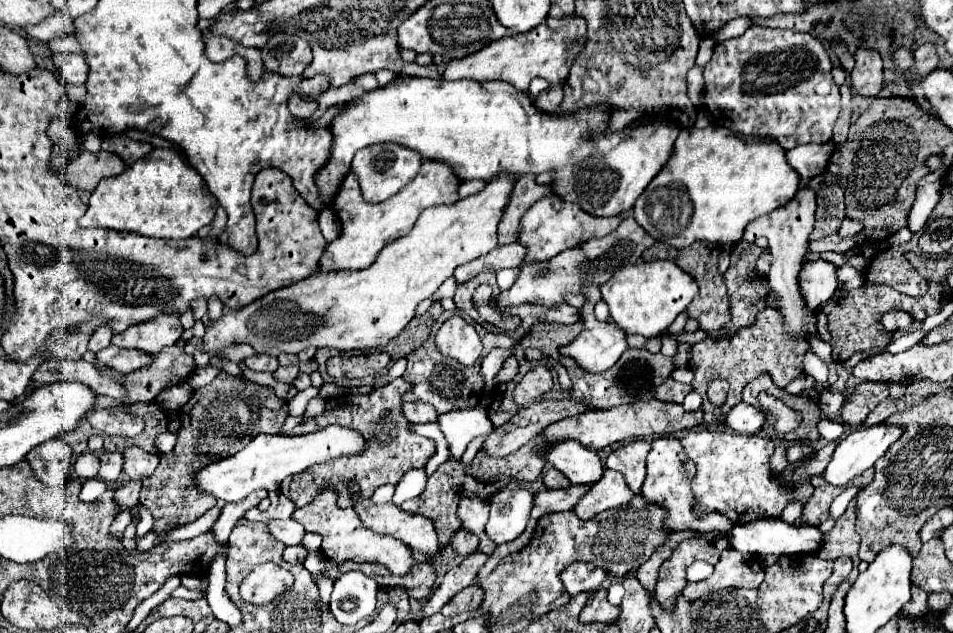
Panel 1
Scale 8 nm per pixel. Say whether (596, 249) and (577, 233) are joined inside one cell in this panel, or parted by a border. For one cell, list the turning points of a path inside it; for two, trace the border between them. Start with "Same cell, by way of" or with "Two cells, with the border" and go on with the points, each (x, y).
Two cells, with the border (523, 262), (546, 262), (566, 249), (573, 249), (592, 239), (605, 237), (620, 226), (624, 215)

